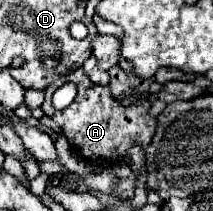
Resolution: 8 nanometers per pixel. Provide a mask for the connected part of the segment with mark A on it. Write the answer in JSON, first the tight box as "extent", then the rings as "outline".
{"extent":[42,69,156,165],"outline":[[[76,69],[74,73],[54,81],[44,93],[46,93],[46,101],[42,105],[42,111],[50,117],[50,103],[52,103],[52,95],[54,91],[68,83],[68,81],[74,81],[76,87],[78,87],[78,95],[76,99],[72,101],[72,105],[68,105],[64,111],[60,111],[58,115],[52,115],[52,119],[56,119],[56,123],[62,127],[62,133],[66,135],[66,139],[76,145],[74,149],[78,151],[78,155],[86,161],[102,161],[104,165],[108,163],[116,163],[120,161],[128,147],[134,145],[134,143],[140,143],[142,147],[146,147],[156,131],[156,117],[152,117],[148,113],[150,109],[150,101],[144,101],[142,105],[130,105],[130,107],[124,107],[124,105],[118,105],[118,101],[114,101],[112,93],[108,87],[100,87],[100,85],[94,85],[86,73],[82,69]]]}

